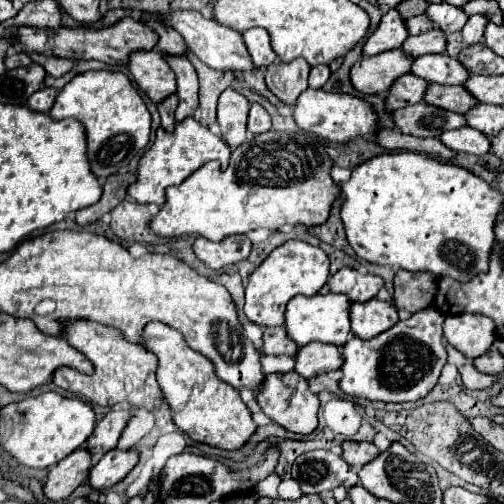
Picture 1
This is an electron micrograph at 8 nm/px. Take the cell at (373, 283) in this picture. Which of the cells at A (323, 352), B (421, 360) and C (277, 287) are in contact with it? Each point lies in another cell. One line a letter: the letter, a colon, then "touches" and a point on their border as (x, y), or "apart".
A: apart
B: apart
C: touches (323, 285)

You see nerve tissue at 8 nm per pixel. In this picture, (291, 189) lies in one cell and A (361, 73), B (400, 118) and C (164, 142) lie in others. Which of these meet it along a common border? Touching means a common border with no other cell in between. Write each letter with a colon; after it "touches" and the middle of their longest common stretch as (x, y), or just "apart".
A: apart
B: apart
C: touches (194, 171)

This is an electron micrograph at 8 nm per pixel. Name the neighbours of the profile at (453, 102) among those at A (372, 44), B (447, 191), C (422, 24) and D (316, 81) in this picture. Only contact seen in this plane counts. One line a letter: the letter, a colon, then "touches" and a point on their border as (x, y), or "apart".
A: apart
B: apart
C: apart
D: apart

